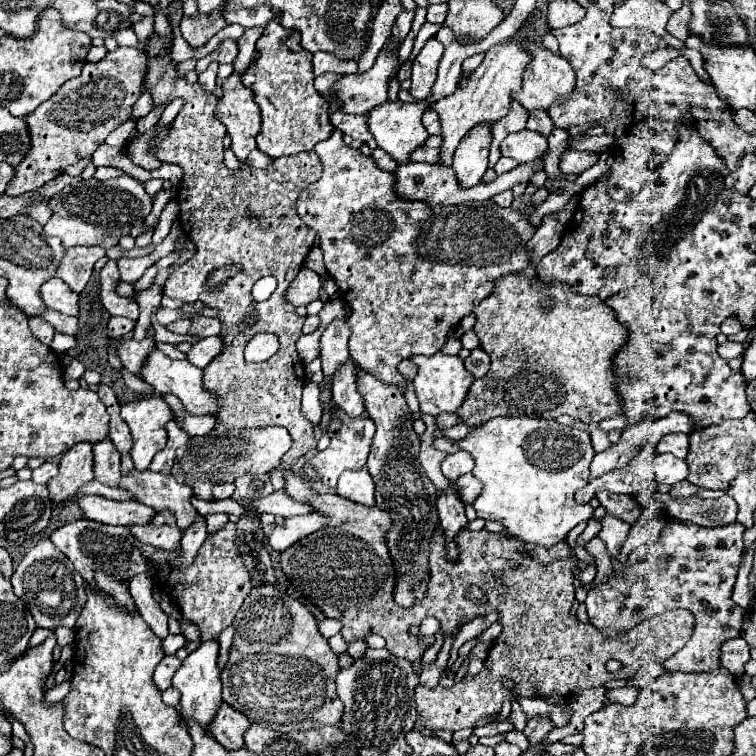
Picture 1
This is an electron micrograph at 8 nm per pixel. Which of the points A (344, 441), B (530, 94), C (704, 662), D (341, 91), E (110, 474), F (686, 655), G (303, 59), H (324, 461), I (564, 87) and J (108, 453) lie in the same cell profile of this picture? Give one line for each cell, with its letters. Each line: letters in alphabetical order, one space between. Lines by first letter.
A H
B I
C F
D
E J
G

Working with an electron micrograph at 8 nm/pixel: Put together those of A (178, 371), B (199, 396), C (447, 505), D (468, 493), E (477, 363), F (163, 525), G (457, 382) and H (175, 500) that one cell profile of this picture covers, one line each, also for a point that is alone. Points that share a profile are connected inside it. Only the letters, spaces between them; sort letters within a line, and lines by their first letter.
A B
C
D
E
F
G
H

